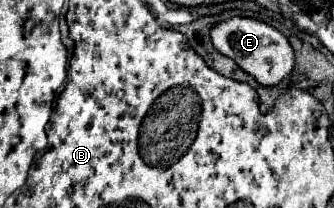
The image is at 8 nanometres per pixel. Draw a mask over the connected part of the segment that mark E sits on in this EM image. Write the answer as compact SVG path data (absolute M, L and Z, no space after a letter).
M233 17L211 29L211 39L217 51L231 57L245 73L255 77L263 87L275 87L291 75L295 67L295 51L289 39L275 27L249 17Z

